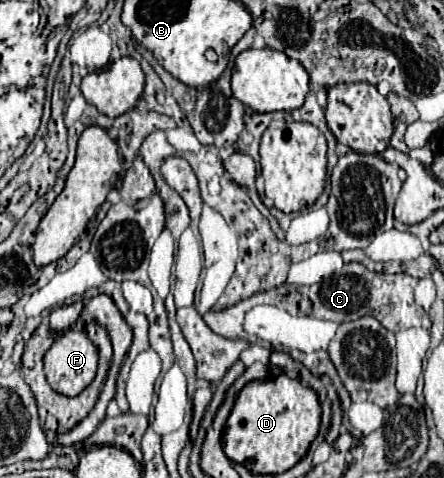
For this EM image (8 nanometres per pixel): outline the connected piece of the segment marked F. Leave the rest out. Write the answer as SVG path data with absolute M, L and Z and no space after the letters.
M69 329L63 335L59 335L57 341L53 343L53 347L45 353L45 375L47 375L47 381L53 387L53 391L57 391L65 397L75 397L83 389L87 389L97 373L97 355L99 355L97 347L91 343L91 339L87 337L85 331Z

